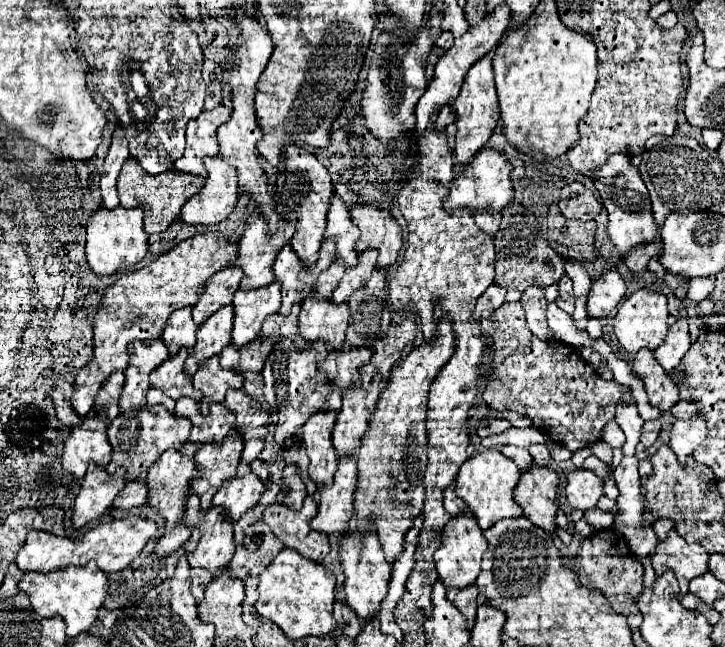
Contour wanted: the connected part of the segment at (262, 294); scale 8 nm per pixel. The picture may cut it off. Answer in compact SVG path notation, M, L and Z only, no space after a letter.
M273 282L265 288L255 290L237 290L233 298L235 308L235 324L233 324L233 340L231 346L245 346L259 336L261 324L267 316L275 314L281 306L281 286Z

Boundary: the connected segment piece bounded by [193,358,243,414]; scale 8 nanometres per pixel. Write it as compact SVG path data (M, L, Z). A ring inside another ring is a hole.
M219 358L205 360L193 376L193 388L203 392L201 414L207 414L209 404L223 402L227 390L233 390L233 388L237 390L241 386L243 386L241 374L237 374L233 370L223 370L219 366Z

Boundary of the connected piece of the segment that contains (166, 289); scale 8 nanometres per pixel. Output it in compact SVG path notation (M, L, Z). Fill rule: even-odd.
M215 232L197 234L193 238L179 242L175 248L159 256L149 266L123 274L113 286L109 286L105 290L105 296L99 304L93 322L95 326L93 360L77 374L75 380L75 394L71 398L71 406L75 408L75 412L85 416L93 408L95 396L105 384L105 380L113 372L127 368L129 364L127 346L131 342L157 340L161 336L161 330L165 328L165 322L169 322L169 316L183 306L193 306L207 278L213 272L227 268L235 258L237 258L237 244L231 244L227 238Z

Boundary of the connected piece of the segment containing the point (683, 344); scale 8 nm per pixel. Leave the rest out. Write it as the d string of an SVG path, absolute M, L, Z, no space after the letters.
M679 318L671 328L669 334L665 338L665 342L653 352L657 362L671 372L673 368L679 366L681 358L685 356L685 352L691 346L691 336L689 336L689 328L687 328L687 318Z

